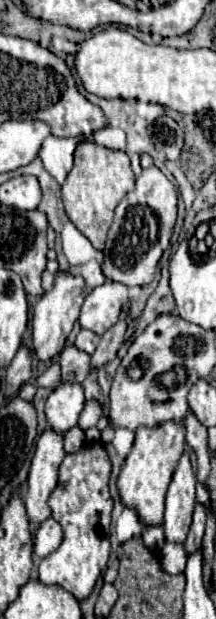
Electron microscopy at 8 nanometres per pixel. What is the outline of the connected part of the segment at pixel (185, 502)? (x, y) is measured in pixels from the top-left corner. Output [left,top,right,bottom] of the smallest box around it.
[164,454,196,542]

